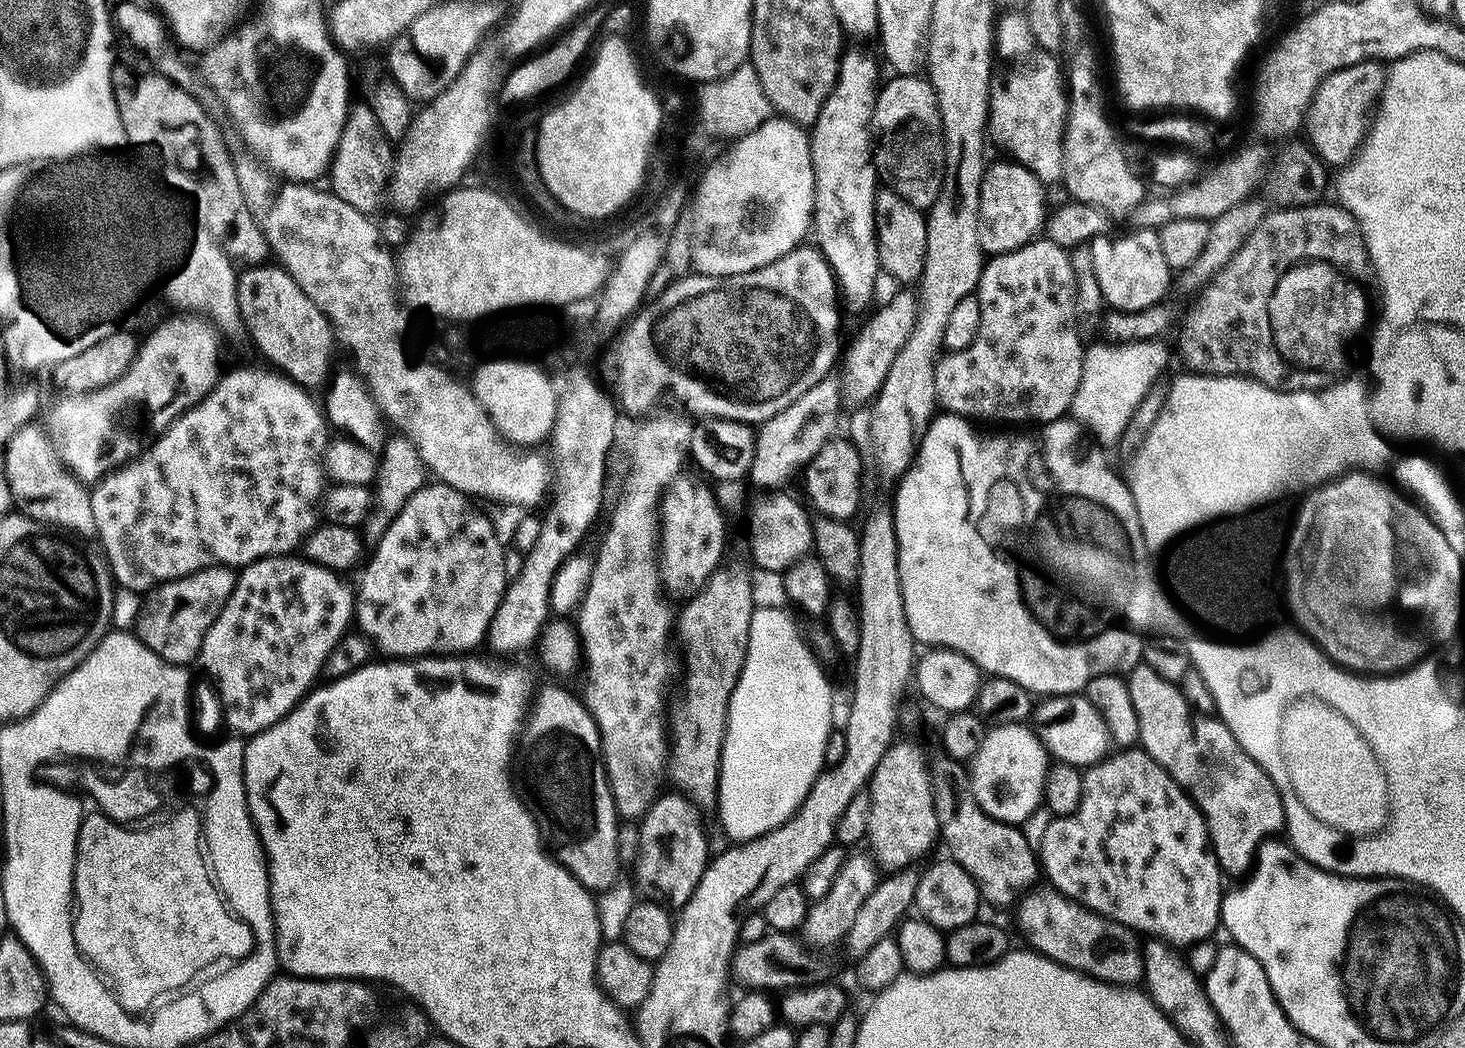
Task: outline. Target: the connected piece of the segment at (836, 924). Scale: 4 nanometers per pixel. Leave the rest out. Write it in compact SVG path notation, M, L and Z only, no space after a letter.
M856 852L853 856L852 853L845 855L842 870L838 870L838 878L834 878L830 891L821 900L811 901L802 925L802 933L804 932L802 940L813 949L828 950L831 944L839 945L850 930L850 926L853 925L854 918L857 917L858 910L862 907L862 902L869 898L877 886L876 861L871 855L861 852Z

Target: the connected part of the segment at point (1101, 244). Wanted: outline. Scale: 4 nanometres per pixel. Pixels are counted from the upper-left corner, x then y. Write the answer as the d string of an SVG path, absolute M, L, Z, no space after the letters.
M1142 228L1132 230L1129 236L1111 240L1105 234L1091 241L1094 274L1097 275L1105 305L1122 312L1137 312L1151 304L1161 303L1170 292L1170 269L1162 258L1159 231Z

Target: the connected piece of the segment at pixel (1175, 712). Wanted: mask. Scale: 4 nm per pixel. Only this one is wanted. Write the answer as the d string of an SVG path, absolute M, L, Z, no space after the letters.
M1141 662L1131 668L1126 679L1130 702L1134 704L1134 714L1138 716L1139 747L1150 754L1150 758L1154 758L1154 762L1158 762L1158 766L1162 766L1162 770L1174 778L1174 782L1178 782L1180 789L1204 815L1210 847L1221 869L1225 873L1247 873L1254 863L1256 849L1284 827L1284 805L1280 802L1280 791L1266 770L1262 770L1262 766L1258 766L1258 762L1254 762L1254 758L1250 758L1250 754L1238 746L1234 734L1230 734L1219 718L1215 715L1197 716L1186 698L1182 698L1179 687L1173 681L1161 678L1157 669Z

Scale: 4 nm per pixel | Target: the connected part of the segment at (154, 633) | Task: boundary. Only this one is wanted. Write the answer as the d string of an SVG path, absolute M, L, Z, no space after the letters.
M217 566L214 568L204 568L200 572L191 572L189 576L183 576L177 580L166 580L162 584L156 585L147 593L140 609L140 617L136 619L134 629L135 635L154 654L158 654L166 662L188 666L199 657L200 647L210 630L210 626L216 620L216 615L220 613L224 603L228 600L228 595L232 593L232 587L236 585L237 573L227 566Z

